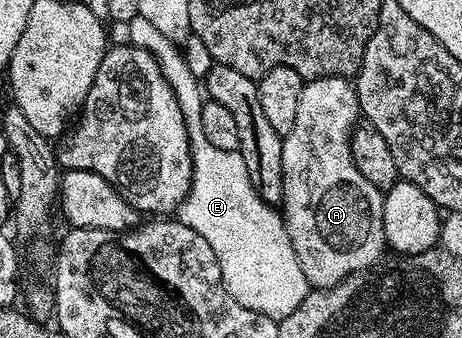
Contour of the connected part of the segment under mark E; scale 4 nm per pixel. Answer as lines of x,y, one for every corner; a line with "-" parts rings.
133,17
128,23
128,29
129,44
147,49
158,60
162,78
169,83
189,129
194,177
190,180
190,194
176,210
177,220
190,225
197,233
204,235
204,239
208,239
208,247
212,247
220,263
222,282
232,299
236,299
236,303
258,307
263,301
264,304
271,305
266,306
271,310
285,310
299,300
300,293
294,290
299,278
294,270
296,262
293,256
288,255
290,241
281,212
260,199
260,195
252,187
252,179
248,179
248,167
244,167
241,153
220,151
220,147
212,147
212,143
204,139
204,131
200,127
204,89
199,78
188,71
185,52
168,39
168,35
148,23
148,19

